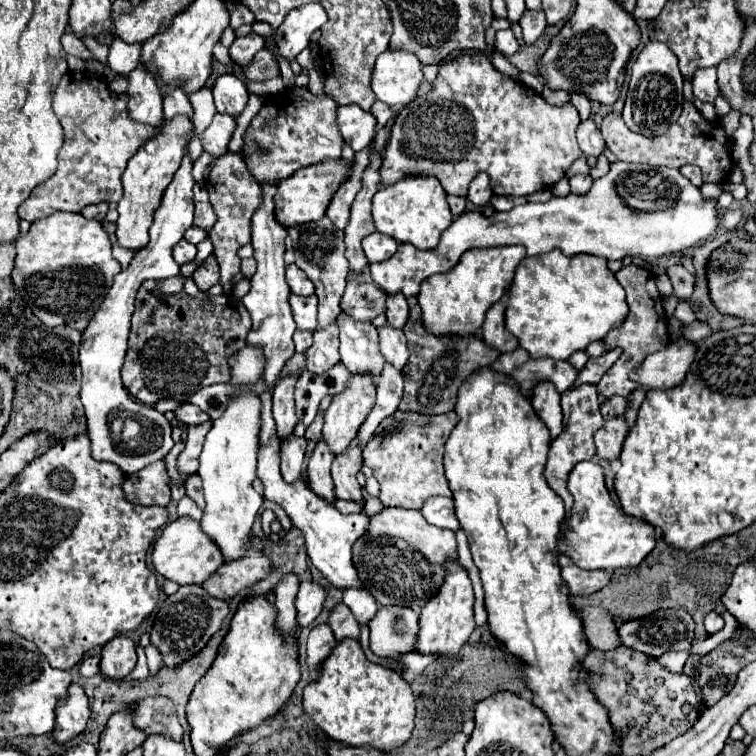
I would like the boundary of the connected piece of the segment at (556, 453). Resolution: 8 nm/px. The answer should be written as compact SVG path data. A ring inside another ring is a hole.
M580 384L576 388L566 390L562 394L562 410L564 410L564 428L562 428L560 436L552 442L550 452L548 452L548 462L544 468L544 478L558 496L566 494L566 478L568 478L570 470L578 462L594 458L596 446L592 442L592 436L596 430L600 430L600 426L604 426L604 418L600 414L600 402L598 402L594 384Z

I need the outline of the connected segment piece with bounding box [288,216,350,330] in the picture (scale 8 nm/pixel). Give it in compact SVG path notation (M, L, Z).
M324 216L324 218L316 220L316 222L292 226L288 232L292 236L294 250L296 250L296 266L300 270L304 270L306 276L316 286L316 296L320 300L320 304L318 304L318 330L326 328L342 312L340 310L340 298L344 294L346 278L350 274L348 260L344 256L344 250L346 250L346 246L344 246L344 230L340 232L336 226L332 226L332 220L328 216Z

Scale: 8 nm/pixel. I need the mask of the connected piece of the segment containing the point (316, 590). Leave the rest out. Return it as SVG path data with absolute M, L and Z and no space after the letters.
M300 582L300 590L296 596L296 610L298 610L298 626L308 628L316 616L322 612L322 602L326 598L326 592L316 582Z

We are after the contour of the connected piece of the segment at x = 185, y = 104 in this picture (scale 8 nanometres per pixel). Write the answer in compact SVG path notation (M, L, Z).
M174 88L172 92L164 94L164 120L172 120L176 114L186 114L190 118L194 116L190 98L180 88Z

